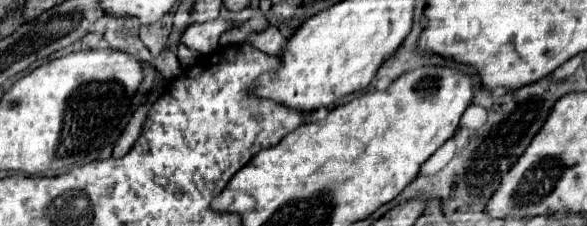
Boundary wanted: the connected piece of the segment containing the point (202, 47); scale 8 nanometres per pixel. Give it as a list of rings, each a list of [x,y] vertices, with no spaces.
[[[217,17],[215,21],[207,21],[207,23],[191,23],[185,29],[181,43],[199,53],[213,53],[219,45],[219,37],[233,27],[235,23],[225,17]]]

